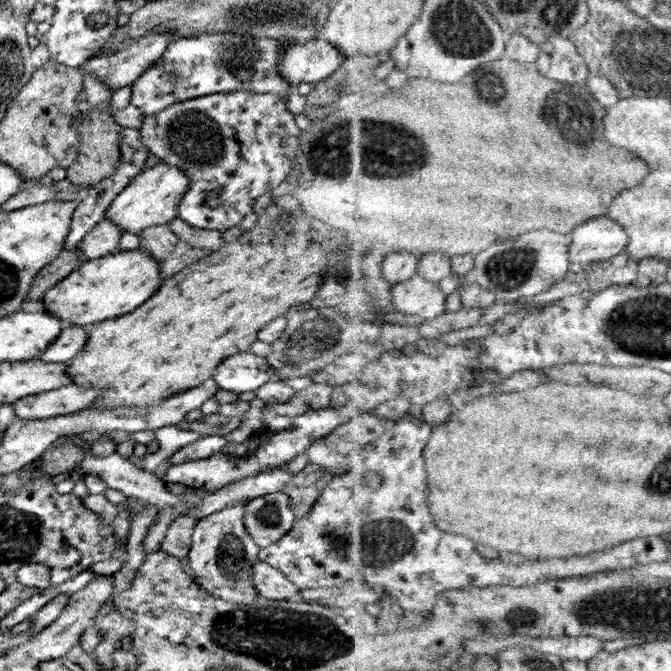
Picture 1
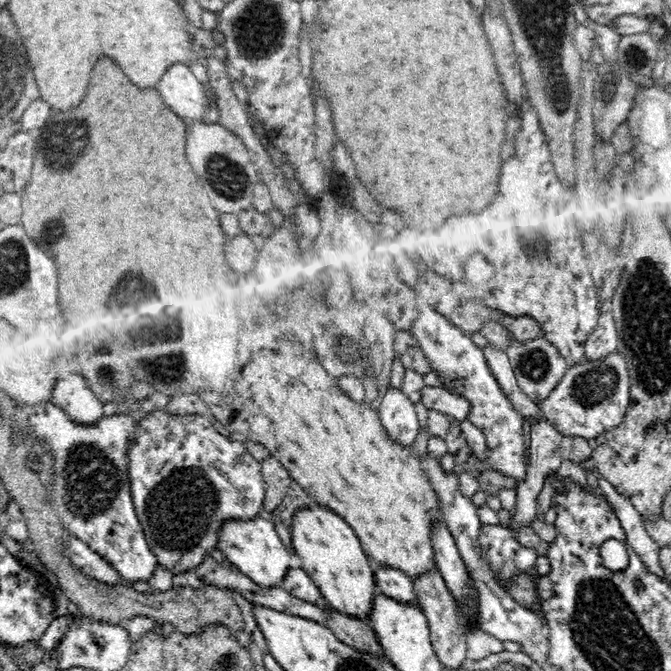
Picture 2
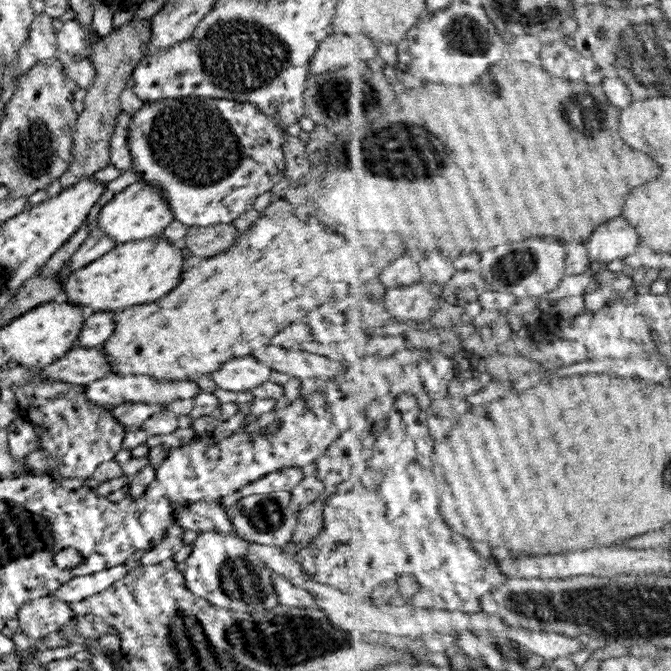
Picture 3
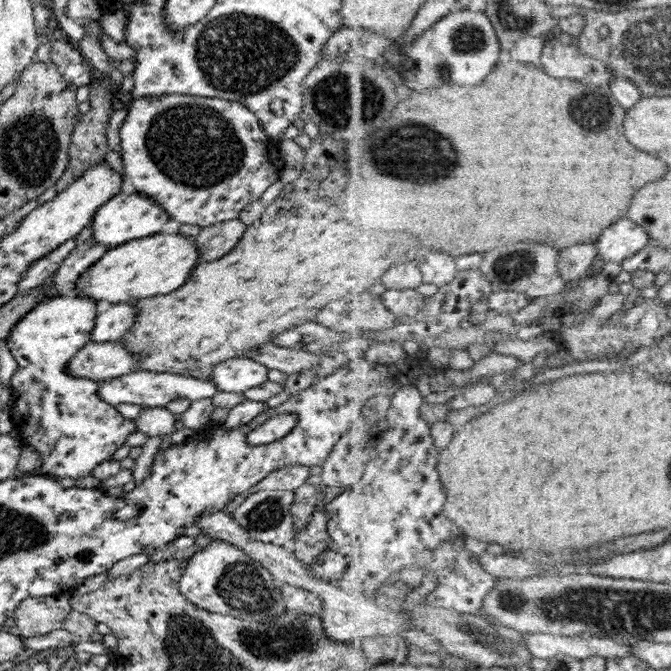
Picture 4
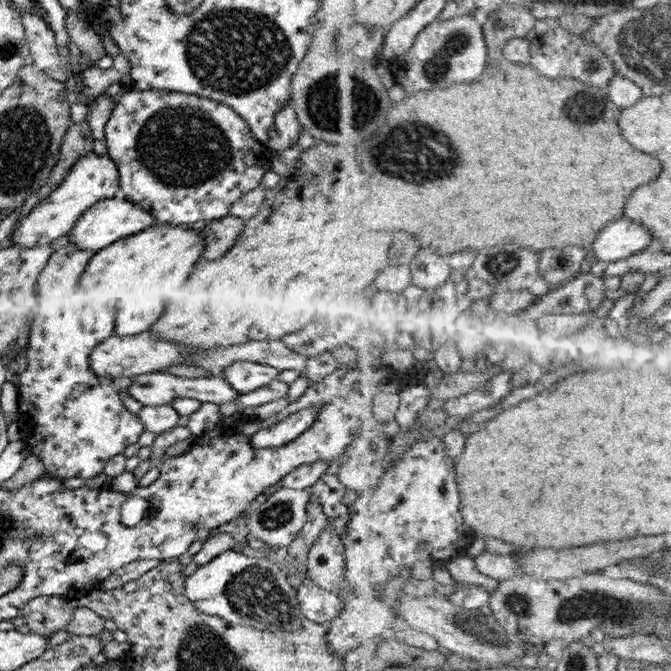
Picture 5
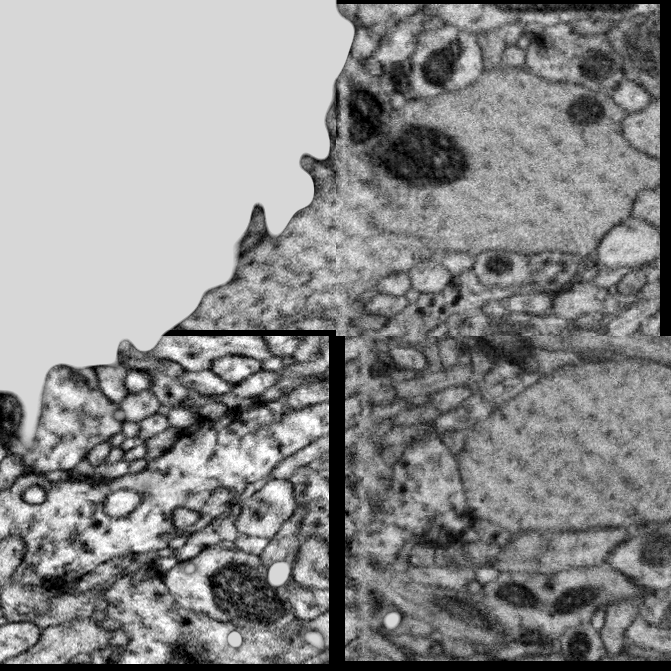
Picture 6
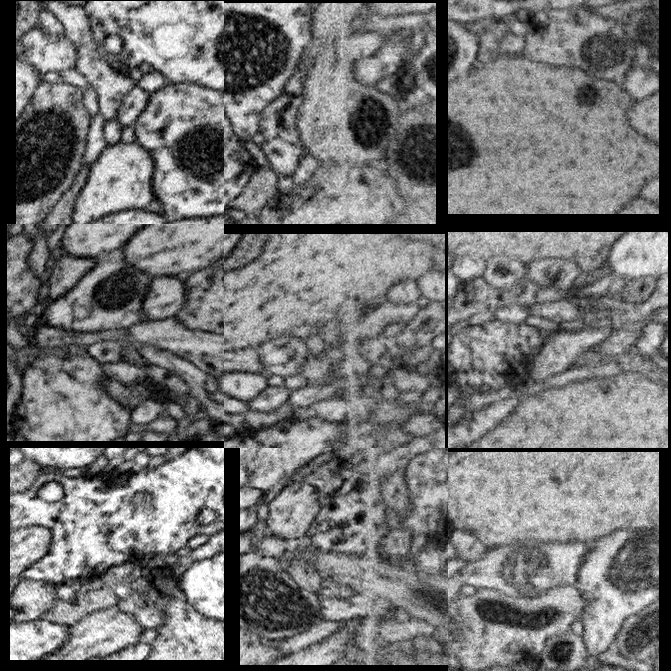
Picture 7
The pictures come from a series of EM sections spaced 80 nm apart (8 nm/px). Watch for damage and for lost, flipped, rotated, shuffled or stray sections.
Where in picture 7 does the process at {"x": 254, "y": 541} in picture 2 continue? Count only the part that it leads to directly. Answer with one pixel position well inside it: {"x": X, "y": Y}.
{"x": 106, "y": 228}

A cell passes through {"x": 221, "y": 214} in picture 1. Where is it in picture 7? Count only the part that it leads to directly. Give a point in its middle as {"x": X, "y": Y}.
{"x": 210, "y": 158}

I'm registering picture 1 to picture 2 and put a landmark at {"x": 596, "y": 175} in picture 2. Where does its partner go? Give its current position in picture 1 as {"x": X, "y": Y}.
{"x": 444, "y": 631}

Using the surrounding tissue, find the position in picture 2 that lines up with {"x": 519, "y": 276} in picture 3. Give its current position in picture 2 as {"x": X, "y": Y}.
{"x": 233, "y": 168}

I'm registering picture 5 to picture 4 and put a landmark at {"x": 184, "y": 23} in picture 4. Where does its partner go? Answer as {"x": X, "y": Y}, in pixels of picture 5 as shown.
{"x": 174, "y": 22}

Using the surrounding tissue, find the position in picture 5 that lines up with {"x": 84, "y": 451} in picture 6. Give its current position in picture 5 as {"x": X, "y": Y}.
{"x": 101, "y": 460}

